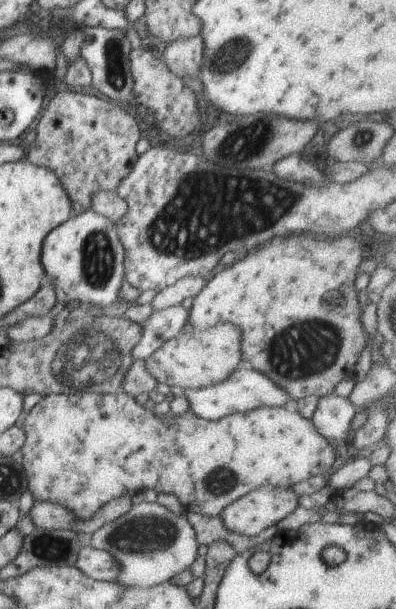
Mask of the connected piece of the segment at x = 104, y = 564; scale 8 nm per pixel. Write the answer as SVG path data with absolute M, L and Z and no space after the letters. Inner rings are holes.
M92 546L81 548L75 567L96 580L114 580L119 573L119 564L115 558Z

